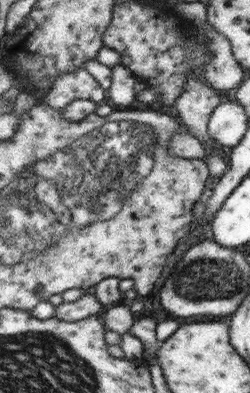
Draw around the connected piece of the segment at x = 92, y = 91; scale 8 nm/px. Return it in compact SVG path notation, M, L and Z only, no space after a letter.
M83 68L62 74L56 78L45 101L53 109L62 109L73 100L89 100L101 104L106 90L103 89Z

